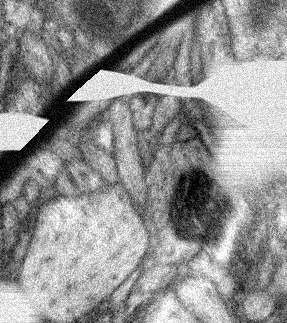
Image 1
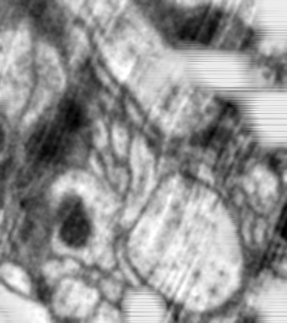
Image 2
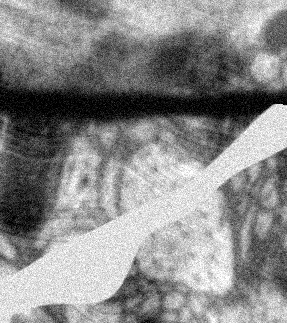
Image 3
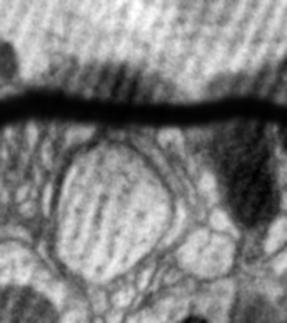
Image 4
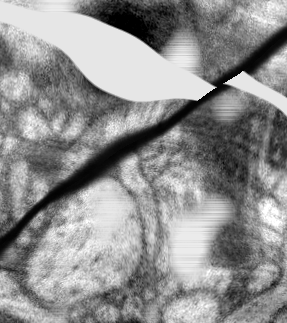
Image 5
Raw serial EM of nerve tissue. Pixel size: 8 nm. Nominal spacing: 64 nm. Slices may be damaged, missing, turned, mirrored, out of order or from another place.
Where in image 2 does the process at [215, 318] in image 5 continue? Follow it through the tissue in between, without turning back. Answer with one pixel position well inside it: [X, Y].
[75, 298]

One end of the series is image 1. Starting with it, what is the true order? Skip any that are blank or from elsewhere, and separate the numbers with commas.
1, 2, 5, 3, 4

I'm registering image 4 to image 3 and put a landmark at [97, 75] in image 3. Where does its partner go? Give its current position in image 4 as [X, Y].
[178, 82]

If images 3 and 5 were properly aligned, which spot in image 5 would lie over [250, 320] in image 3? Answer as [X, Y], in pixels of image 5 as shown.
[13, 304]

